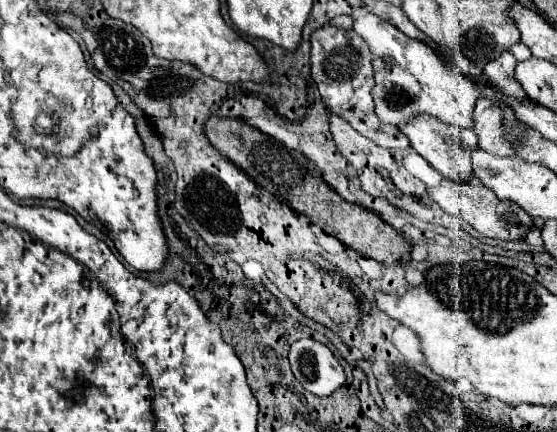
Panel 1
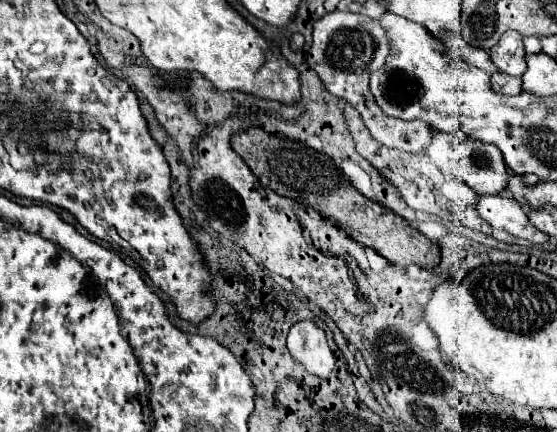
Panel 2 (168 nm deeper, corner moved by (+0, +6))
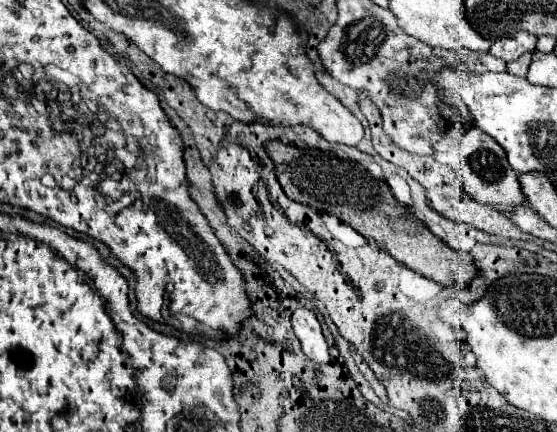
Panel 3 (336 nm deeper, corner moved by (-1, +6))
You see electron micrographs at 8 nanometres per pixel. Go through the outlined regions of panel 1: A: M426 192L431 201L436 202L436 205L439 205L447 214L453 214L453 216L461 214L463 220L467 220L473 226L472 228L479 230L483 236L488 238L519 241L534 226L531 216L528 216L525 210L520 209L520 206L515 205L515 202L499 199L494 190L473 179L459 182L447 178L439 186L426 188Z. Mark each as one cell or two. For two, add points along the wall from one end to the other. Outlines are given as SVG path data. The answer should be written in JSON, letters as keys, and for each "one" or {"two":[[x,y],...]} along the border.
{"A":"one"}

